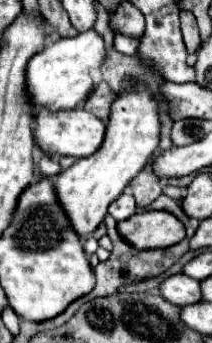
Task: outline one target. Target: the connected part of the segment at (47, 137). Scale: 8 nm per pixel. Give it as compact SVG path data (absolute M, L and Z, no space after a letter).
M39 109L35 115L35 129L33 129L33 139L35 143L51 157L63 157L63 155L73 155L73 157L89 157L95 153L103 141L103 121L97 119L95 115L83 111L83 109L73 109L73 111L49 111L49 109Z

